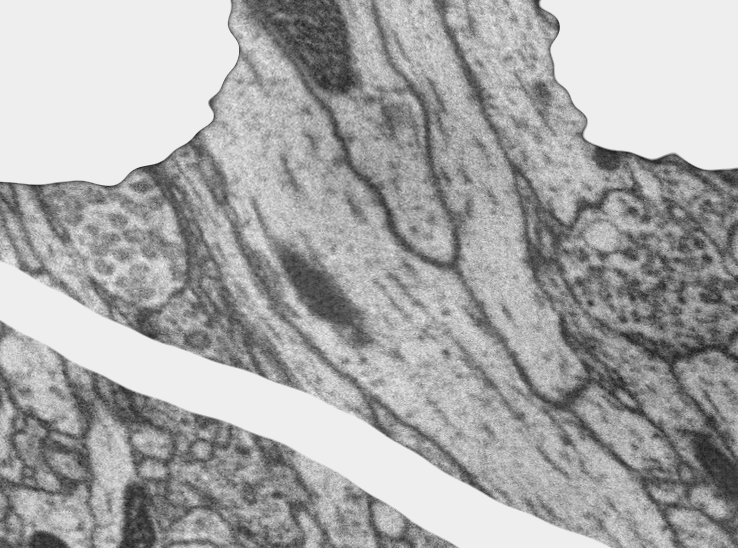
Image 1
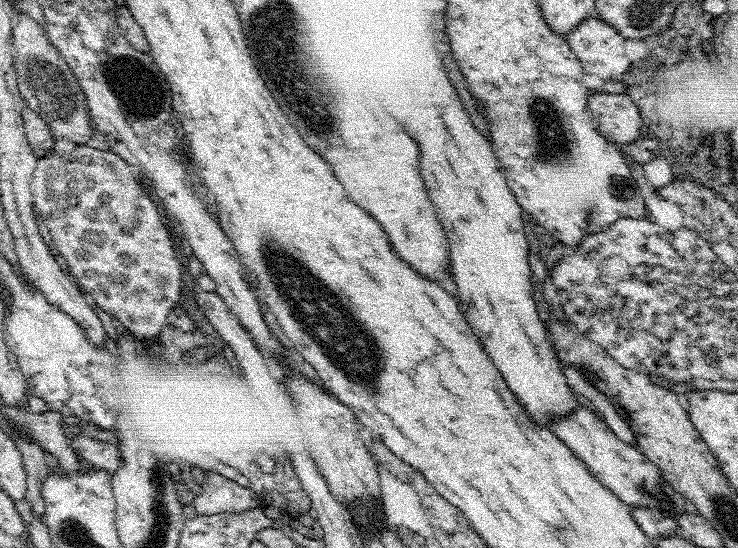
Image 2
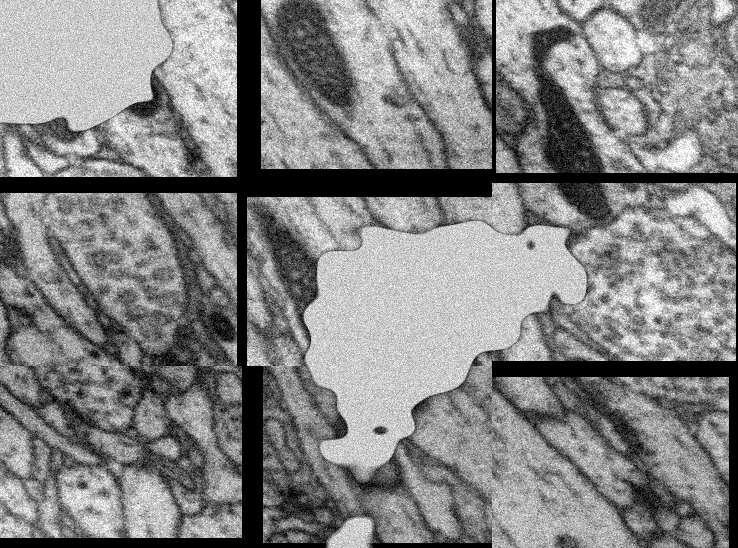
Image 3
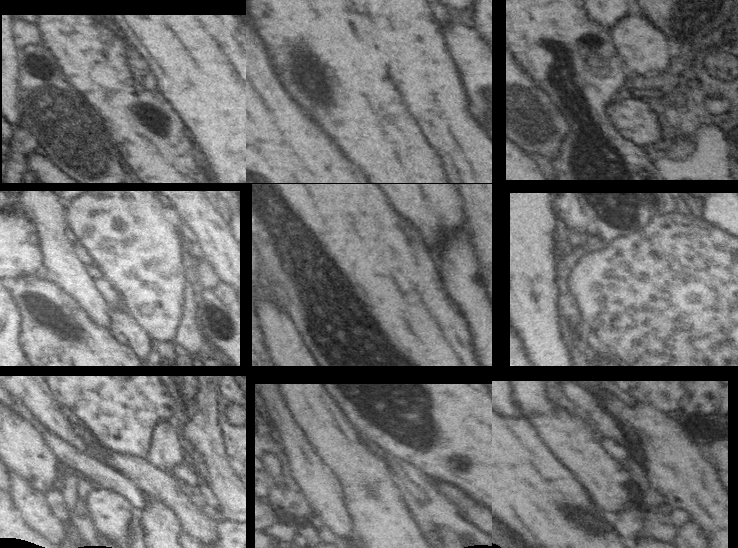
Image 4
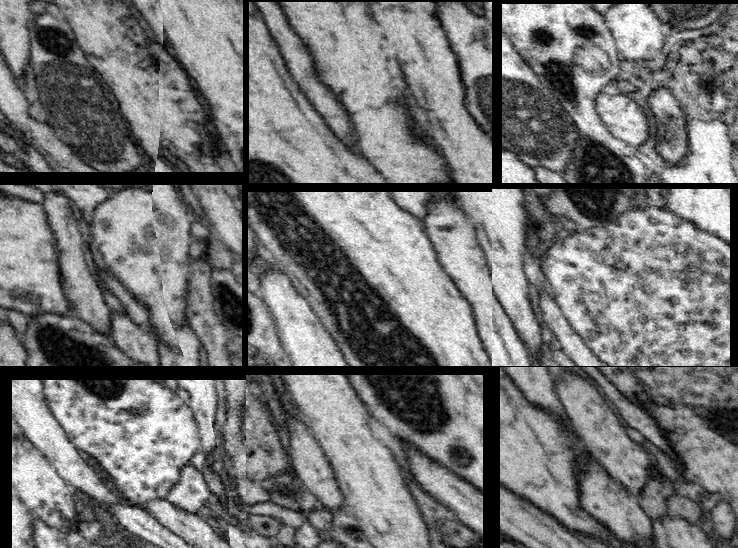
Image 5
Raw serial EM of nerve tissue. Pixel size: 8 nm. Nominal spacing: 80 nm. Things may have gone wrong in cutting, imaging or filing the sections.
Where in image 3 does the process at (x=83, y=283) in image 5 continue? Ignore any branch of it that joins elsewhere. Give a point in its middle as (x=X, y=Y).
(x=41, y=263)

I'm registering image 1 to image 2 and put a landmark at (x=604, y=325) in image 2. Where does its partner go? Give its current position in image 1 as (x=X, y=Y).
(x=605, y=303)

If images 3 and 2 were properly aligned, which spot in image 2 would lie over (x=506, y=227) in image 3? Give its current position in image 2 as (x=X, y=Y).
(x=510, y=234)

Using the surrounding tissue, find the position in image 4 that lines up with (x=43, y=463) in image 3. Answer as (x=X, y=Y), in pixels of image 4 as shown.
(x=52, y=472)

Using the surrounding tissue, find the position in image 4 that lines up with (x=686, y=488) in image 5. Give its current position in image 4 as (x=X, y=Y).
(x=664, y=507)

